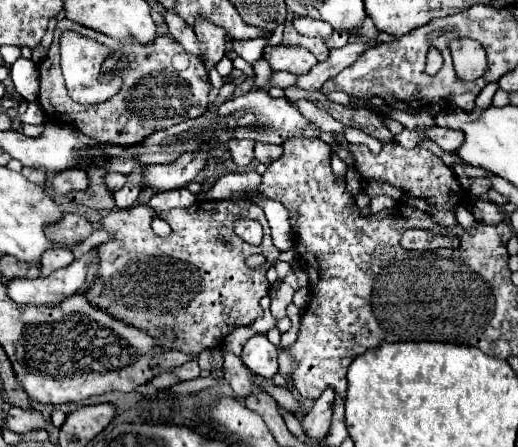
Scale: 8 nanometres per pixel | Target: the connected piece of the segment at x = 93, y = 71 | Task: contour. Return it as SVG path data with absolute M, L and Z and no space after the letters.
M65 32L65 36L61 38L61 68L63 68L65 82L67 82L67 92L69 92L69 96L73 96L75 102L97 106L101 102L111 100L119 92L119 88L123 84L123 80L119 78L119 70L113 72L109 82L101 82L101 78L103 78L101 64L111 54L113 52L107 46L103 46L103 44L99 44L95 40L89 40L85 36L77 36L75 32Z

